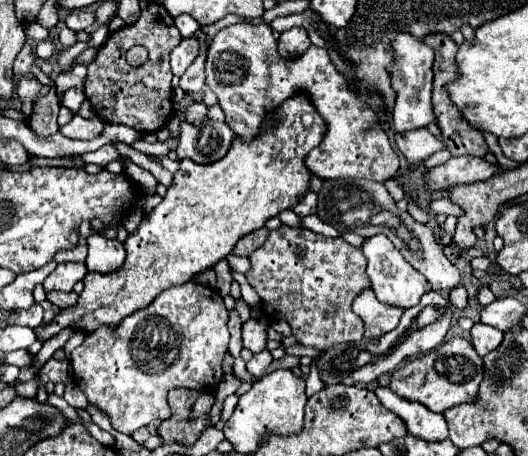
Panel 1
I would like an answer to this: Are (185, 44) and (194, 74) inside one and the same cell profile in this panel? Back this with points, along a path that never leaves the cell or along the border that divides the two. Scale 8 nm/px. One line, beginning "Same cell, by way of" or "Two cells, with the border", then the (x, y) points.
Two cells, with the border (180, 77), (186, 72), (186, 69), (190, 67), (190, 65), (192, 65), (192, 63), (198, 58), (198, 55), (201, 54), (199, 40)

